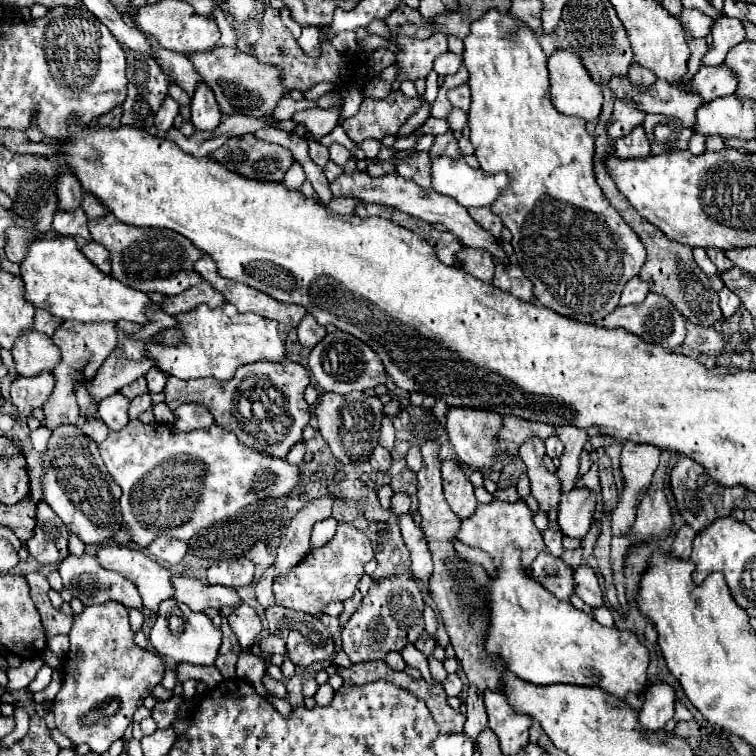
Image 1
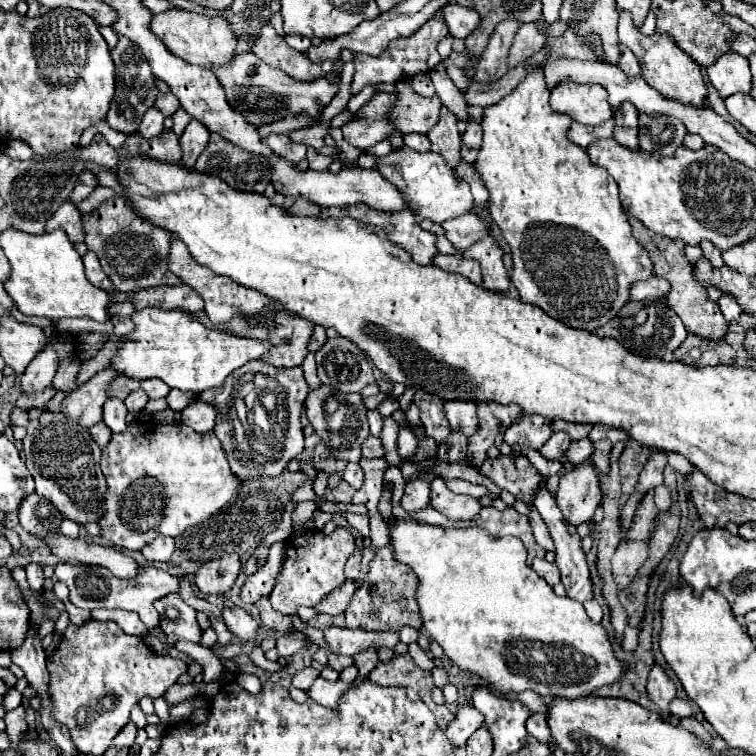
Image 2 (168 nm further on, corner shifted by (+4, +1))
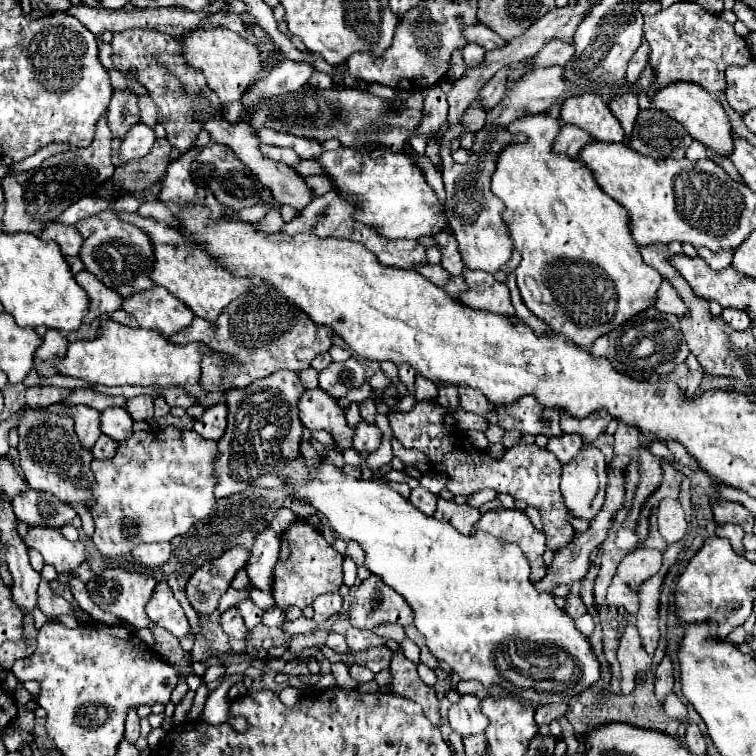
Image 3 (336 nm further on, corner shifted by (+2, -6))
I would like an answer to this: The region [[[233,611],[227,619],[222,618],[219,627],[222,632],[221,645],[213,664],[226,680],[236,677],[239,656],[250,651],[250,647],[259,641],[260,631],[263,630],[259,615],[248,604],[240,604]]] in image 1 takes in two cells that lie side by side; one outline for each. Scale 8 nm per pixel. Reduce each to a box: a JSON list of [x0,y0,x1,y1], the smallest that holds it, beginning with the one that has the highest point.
[[227,604,263,653],[213,618,241,680]]

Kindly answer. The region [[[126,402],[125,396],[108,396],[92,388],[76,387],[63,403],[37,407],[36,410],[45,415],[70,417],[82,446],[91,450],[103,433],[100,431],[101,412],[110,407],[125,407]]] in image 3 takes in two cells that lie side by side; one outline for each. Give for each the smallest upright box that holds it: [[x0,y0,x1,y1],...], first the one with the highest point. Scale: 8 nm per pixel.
[[63,388,127,413],[37,403,103,450]]

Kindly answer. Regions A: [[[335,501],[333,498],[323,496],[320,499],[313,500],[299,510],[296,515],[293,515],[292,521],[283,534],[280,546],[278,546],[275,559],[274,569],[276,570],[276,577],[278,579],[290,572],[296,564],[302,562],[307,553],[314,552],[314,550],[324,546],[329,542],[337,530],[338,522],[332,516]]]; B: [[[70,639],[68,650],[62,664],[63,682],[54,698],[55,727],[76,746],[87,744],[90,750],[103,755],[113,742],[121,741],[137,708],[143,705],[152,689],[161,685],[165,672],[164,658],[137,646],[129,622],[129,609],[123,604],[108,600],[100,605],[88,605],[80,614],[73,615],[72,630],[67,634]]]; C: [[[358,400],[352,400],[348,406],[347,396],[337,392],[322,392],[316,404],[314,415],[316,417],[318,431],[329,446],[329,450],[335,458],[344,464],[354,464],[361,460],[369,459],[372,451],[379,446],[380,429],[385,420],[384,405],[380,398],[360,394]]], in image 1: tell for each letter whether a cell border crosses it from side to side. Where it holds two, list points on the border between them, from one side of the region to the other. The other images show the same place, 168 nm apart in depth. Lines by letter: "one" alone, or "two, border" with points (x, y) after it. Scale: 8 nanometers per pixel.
A: two, border (331, 517), (319, 520), (311, 528), (309, 551)
B: one
C: one

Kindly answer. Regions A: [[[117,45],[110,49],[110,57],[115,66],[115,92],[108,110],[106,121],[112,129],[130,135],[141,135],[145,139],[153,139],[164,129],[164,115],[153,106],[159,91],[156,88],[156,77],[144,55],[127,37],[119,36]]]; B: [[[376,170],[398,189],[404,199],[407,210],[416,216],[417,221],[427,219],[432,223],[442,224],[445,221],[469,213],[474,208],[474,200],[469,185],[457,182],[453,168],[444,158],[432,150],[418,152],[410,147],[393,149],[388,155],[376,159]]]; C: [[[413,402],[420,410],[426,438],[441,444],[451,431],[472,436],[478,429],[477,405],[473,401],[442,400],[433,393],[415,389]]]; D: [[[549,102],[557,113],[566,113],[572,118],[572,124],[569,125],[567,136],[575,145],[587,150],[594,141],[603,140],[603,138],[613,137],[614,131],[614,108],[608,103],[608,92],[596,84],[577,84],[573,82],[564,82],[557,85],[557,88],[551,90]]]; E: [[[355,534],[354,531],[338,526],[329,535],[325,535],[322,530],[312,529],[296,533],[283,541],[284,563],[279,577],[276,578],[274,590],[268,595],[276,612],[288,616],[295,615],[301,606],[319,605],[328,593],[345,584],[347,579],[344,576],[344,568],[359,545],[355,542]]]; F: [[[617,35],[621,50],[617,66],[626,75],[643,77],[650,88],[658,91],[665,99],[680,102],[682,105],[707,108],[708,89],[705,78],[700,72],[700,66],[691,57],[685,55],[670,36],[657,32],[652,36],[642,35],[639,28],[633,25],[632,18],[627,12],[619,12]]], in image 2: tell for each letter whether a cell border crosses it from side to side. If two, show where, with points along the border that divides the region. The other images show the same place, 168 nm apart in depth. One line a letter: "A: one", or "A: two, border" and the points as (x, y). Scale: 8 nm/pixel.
A: two, border (153, 106), (141, 117), (137, 125), (137, 132)
B: one
C: two, border (443, 400), (442, 407), (451, 430)
D: two, border (612, 119), (610, 118), (592, 125), (572, 120)
E: one
F: two, border (620, 47), (626, 47), (635, 56), (640, 65), (641, 75)

